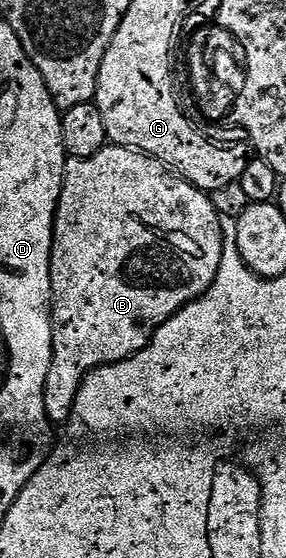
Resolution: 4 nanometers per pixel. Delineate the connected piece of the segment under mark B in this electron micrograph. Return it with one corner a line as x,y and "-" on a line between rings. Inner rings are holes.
106,144
95,155
87,159
69,157
65,163
63,191
57,204
57,214
53,224
53,250
51,251
51,295
53,296
53,354
51,367
47,371
47,383
43,395
43,407
47,411
50,422
68,422
75,395
83,383
83,379
91,371
104,365
119,363
147,347
153,342
155,331
167,323
188,301
201,297
211,287
215,275
219,271
219,259
223,259
223,235
221,234
221,218
217,216
215,207
209,202
209,194
197,189
189,181
185,181
170,171
161,162
148,157
146,153
138,153
136,149
125,149
121,145

